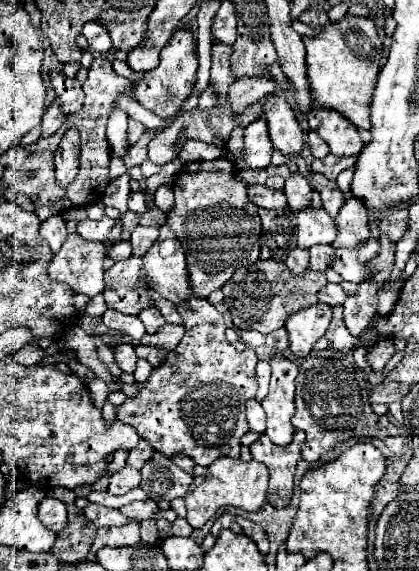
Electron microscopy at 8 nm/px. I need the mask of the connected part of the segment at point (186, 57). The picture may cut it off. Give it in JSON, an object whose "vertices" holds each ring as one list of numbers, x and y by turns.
{"vertices":[[178,30,164,46,164,52,160,52,160,66,144,74,142,80,138,80,136,100,146,110,152,110,160,118,176,116,184,100,192,96,192,88,196,84,196,68,198,68,198,60,196,60,196,44,192,38,192,30]]}

